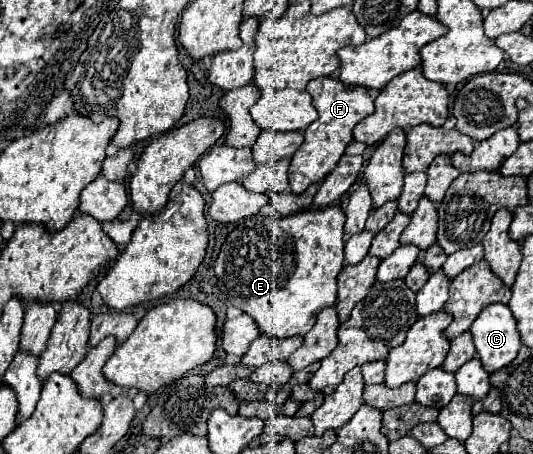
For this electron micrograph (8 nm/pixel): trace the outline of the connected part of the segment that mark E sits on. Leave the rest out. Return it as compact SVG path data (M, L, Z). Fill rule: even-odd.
M327 206L317 210L297 212L285 218L269 218L263 214L255 214L251 218L239 220L235 230L227 236L225 244L219 250L215 262L215 276L219 280L219 288L225 294L227 302L245 314L249 314L263 334L269 338L291 338L305 336L317 314L333 306L337 300L337 274L343 268L343 224L345 212L339 206Z

